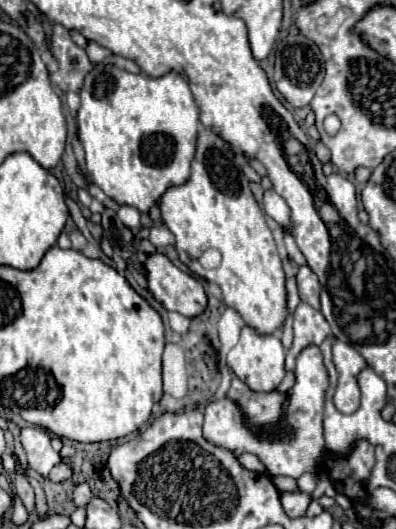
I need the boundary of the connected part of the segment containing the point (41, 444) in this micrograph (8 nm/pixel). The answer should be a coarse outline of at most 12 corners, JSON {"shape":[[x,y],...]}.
{"shape":[[40,426],[22,428],[28,466],[48,476],[62,460]]}

